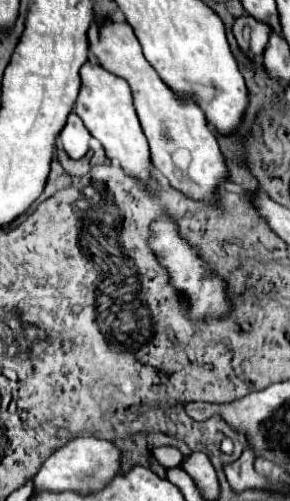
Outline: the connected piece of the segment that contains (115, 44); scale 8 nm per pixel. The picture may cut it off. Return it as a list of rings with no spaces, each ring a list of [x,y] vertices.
[[[104,20],[98,28],[98,40],[90,44],[102,68],[124,78],[130,84],[134,108],[148,138],[152,164],[168,178],[170,186],[182,190],[194,200],[216,200],[218,182],[226,180],[226,164],[216,142],[216,134],[210,130],[204,112],[192,98],[176,98],[176,94],[162,82],[158,72],[142,54],[142,46],[134,36],[130,24]]]

